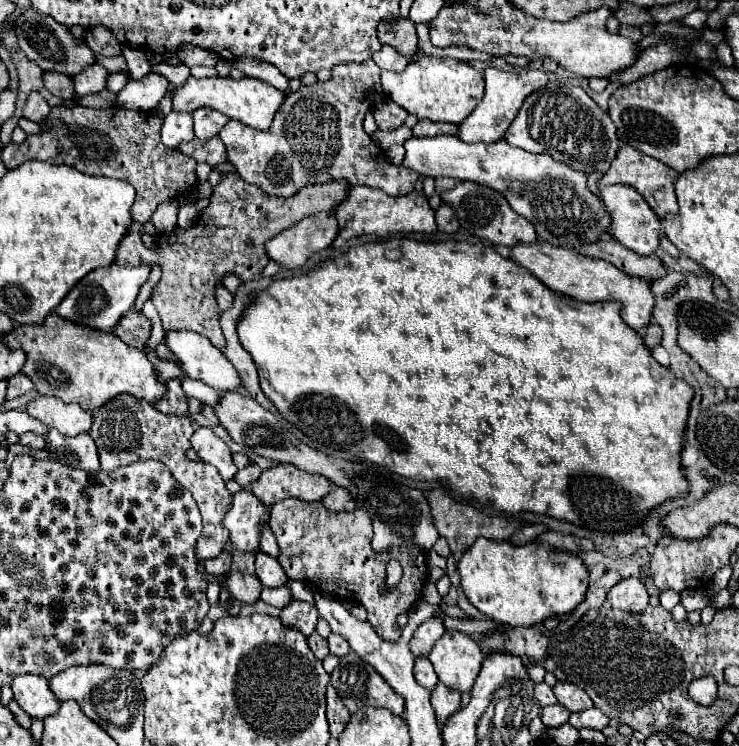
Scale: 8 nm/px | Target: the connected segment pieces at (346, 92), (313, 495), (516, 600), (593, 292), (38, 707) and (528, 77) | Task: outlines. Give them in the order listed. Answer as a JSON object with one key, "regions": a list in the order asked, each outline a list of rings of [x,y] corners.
{"regions":[[[[368,60],[368,62],[364,62],[364,64],[342,64],[342,66],[334,66],[330,72],[332,72],[332,78],[330,78],[330,80],[326,80],[326,82],[316,82],[316,84],[312,84],[312,86],[302,86],[298,92],[286,94],[286,100],[284,100],[282,108],[276,112],[274,122],[272,122],[270,130],[266,130],[266,132],[256,130],[256,128],[250,128],[250,126],[244,126],[244,124],[238,122],[238,120],[228,120],[228,124],[226,124],[226,126],[220,130],[220,134],[218,134],[218,136],[222,138],[222,142],[226,144],[228,162],[236,168],[236,172],[242,176],[242,180],[260,186],[266,194],[272,194],[272,196],[292,196],[292,194],[296,194],[296,190],[300,190],[300,188],[306,186],[306,184],[326,184],[326,182],[330,182],[330,180],[340,180],[340,178],[348,180],[350,184],[380,188],[380,190],[384,190],[384,192],[390,194],[390,196],[400,196],[400,194],[412,192],[412,190],[414,190],[414,182],[418,180],[418,174],[416,174],[416,172],[392,172],[392,164],[374,162],[374,166],[372,166],[372,162],[370,162],[370,136],[364,132],[362,122],[364,122],[366,112],[368,112],[368,110],[378,102],[378,98],[380,98],[380,68],[378,68],[372,60]]],[[[278,464],[264,470],[250,490],[258,500],[272,506],[284,498],[298,498],[304,502],[322,500],[332,490],[332,484],[320,474],[308,474],[296,466]]],[[[478,538],[458,562],[460,584],[482,614],[504,626],[534,626],[550,616],[572,612],[586,596],[588,570],[572,552],[558,552],[540,542],[516,546],[512,542],[490,542]]],[[[536,240],[532,244],[518,242],[510,250],[510,260],[526,268],[530,274],[534,274],[542,284],[546,284],[550,290],[558,294],[568,294],[570,298],[582,300],[582,302],[600,302],[600,300],[616,300],[622,304],[622,320],[634,328],[642,330],[648,326],[654,306],[654,296],[650,292],[650,284],[642,278],[634,278],[612,266],[610,262],[596,260],[584,254],[578,254],[574,250],[556,248],[552,244],[546,244],[542,240]]],[[[24,674],[12,680],[12,690],[16,702],[32,716],[32,718],[46,718],[56,714],[60,708],[58,698],[50,694],[50,680],[38,674]]],[[[486,68],[484,82],[486,82],[486,90],[484,90],[482,102],[470,112],[468,118],[462,120],[462,124],[458,124],[456,136],[462,138],[464,142],[502,140],[506,128],[516,118],[516,112],[520,110],[524,98],[528,94],[532,94],[534,90],[538,90],[540,86],[544,86],[548,82],[548,74],[544,70],[524,70],[518,74],[518,72],[506,72],[506,70],[498,70],[498,68]]]]}

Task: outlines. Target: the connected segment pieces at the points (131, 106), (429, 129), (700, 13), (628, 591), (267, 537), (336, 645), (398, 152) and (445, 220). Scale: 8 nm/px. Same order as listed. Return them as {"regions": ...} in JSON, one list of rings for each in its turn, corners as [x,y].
{"regions":[[[[148,74],[140,82],[128,80],[124,90],[118,92],[116,104],[128,110],[140,110],[148,112],[158,106],[162,96],[168,90],[168,80],[160,74]]],[[[418,120],[414,126],[414,136],[438,136],[438,134],[456,134],[456,124],[448,122],[426,122]]],[[[694,10],[692,14],[684,16],[684,26],[690,26],[690,28],[702,28],[706,24],[706,18],[708,14],[704,10]]],[[[640,578],[620,580],[606,598],[612,608],[626,612],[642,612],[648,606],[648,592]]],[[[266,530],[266,532],[262,534],[262,540],[260,540],[260,550],[262,550],[264,554],[272,556],[272,558],[278,558],[280,550],[278,550],[278,542],[276,542],[276,538],[274,538],[272,530]]],[[[330,634],[328,636],[328,648],[330,648],[330,654],[334,656],[344,656],[346,652],[350,652],[350,644],[346,642],[346,638],[338,636],[338,634]]],[[[392,145],[386,151],[387,159],[394,165],[401,165],[405,154],[403,145]]],[[[446,202],[436,210],[436,224],[438,224],[438,230],[450,232],[450,234],[460,228],[458,216],[454,216],[452,206],[446,206]]]]}

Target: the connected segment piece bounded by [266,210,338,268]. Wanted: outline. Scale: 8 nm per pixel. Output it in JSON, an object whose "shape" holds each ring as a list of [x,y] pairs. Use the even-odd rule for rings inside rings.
{"shape":[[[332,210],[318,212],[310,218],[302,218],[302,222],[296,222],[282,234],[274,236],[266,244],[266,252],[272,260],[284,264],[286,268],[298,268],[308,260],[310,254],[332,246],[336,236],[336,214]]]}

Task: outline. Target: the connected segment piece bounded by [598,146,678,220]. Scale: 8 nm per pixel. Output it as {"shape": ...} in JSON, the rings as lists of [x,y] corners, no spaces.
{"shape":[[[620,146],[616,158],[612,160],[608,172],[600,178],[598,186],[604,188],[604,186],[610,186],[610,184],[628,184],[628,186],[636,188],[644,196],[644,200],[650,204],[650,208],[658,214],[658,218],[662,220],[668,212],[672,212],[672,214],[678,212],[678,204],[676,204],[676,196],[674,196],[676,178],[678,178],[678,172],[668,168],[666,164],[634,150],[632,146]]]}

